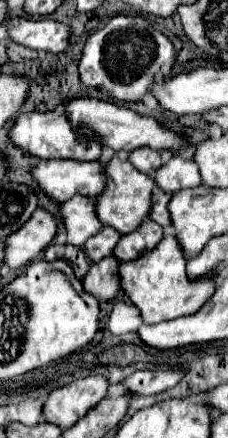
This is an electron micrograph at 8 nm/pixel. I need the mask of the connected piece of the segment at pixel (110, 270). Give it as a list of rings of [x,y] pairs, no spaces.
[[[107,256],[107,258],[95,262],[91,266],[91,270],[87,270],[85,278],[81,280],[85,292],[89,292],[91,296],[101,298],[101,300],[117,298],[121,294],[117,268],[119,268],[119,260],[113,256]]]

